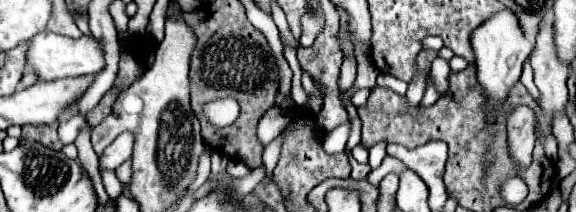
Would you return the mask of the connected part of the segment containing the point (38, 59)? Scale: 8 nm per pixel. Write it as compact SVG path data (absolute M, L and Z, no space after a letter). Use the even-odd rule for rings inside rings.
M43 31L37 35L37 39L31 41L31 47L27 51L27 67L37 71L39 79L63 79L63 77L79 77L87 73L97 73L105 67L103 47L93 39L93 35L81 35L81 39L71 39L65 35Z

